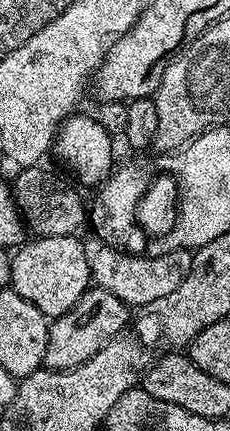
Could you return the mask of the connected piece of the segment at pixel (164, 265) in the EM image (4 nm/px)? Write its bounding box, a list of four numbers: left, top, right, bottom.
[90,247,191,307]

